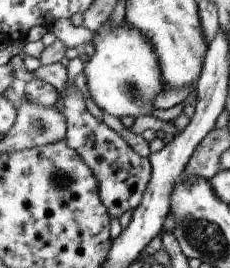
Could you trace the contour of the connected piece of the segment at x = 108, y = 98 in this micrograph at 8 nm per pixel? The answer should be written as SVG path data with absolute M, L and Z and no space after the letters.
M107 22L93 34L94 38L83 50L85 64L81 72L85 75L91 100L101 111L117 119L125 115L134 118L147 115L153 110L152 101L163 90L152 47L124 22L117 28Z

